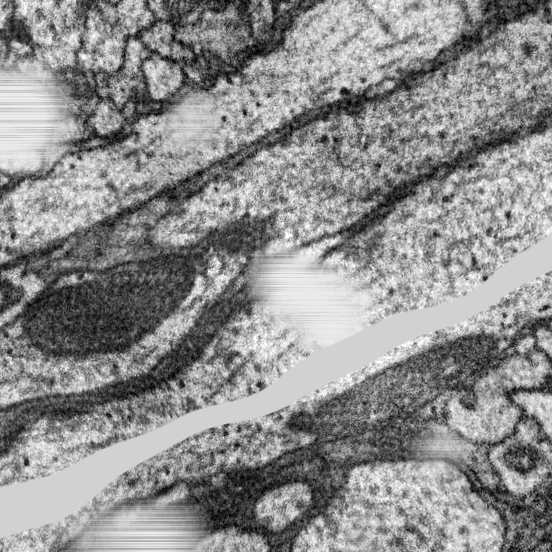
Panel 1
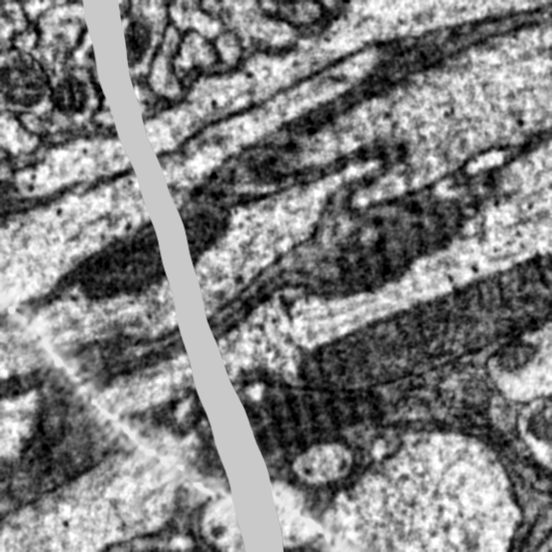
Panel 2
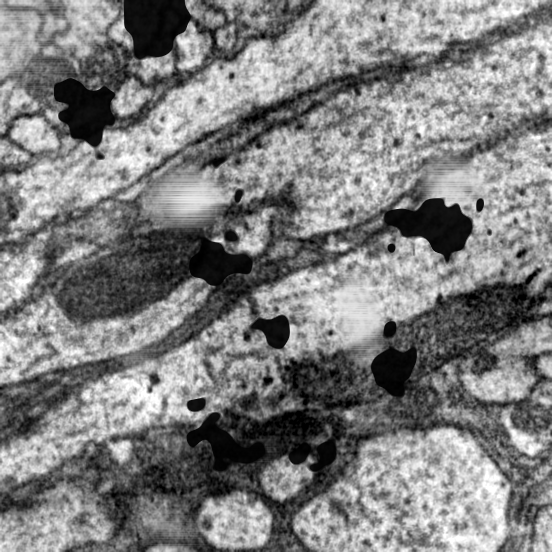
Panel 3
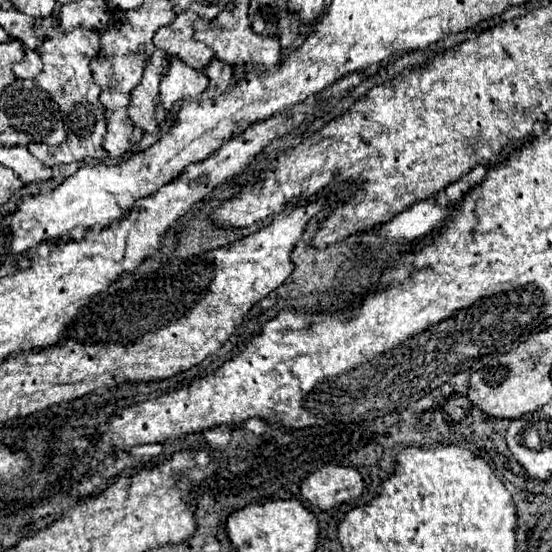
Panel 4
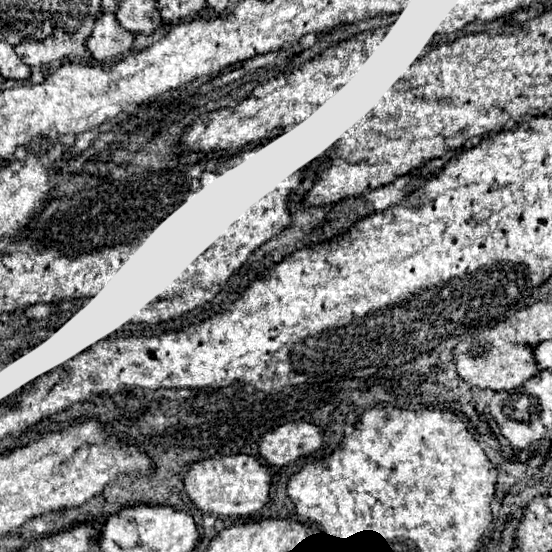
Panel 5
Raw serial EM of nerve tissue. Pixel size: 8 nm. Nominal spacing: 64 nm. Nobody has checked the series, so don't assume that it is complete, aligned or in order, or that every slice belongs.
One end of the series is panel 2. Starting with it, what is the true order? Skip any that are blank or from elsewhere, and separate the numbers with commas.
2, 4, 5, 3, 1

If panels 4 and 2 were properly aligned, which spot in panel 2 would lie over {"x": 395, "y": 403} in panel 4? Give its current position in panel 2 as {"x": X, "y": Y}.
{"x": 396, "y": 376}

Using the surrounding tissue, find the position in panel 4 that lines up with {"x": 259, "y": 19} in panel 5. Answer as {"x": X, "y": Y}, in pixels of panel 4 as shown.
{"x": 265, "y": 87}

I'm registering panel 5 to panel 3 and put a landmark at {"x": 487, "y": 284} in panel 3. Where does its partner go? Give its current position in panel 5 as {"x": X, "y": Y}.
{"x": 481, "y": 270}

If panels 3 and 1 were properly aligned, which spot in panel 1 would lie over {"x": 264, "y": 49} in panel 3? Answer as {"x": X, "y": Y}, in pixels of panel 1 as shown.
{"x": 240, "y": 85}

